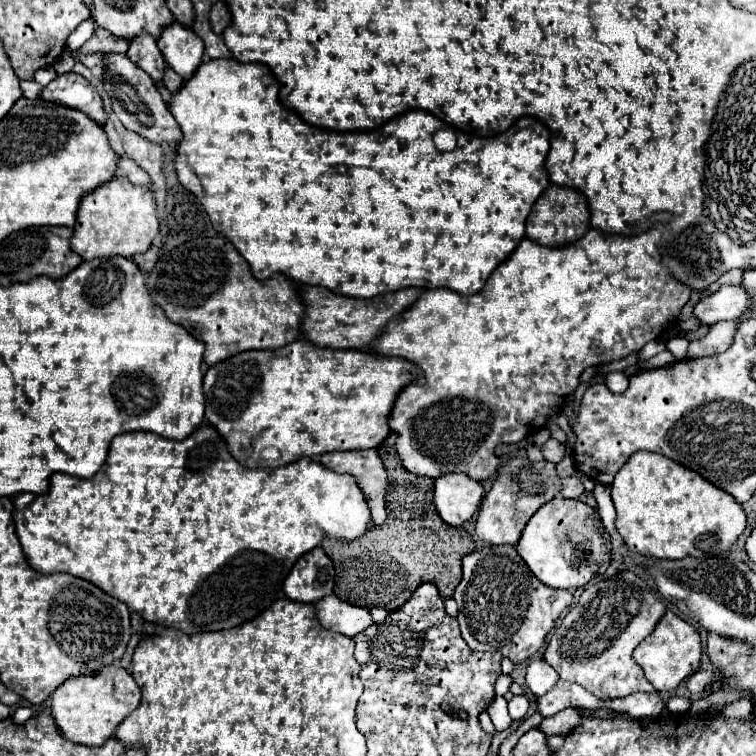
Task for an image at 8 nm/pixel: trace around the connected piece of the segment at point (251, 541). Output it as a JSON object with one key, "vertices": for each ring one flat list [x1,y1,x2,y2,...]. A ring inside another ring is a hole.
{"vertices":[[201,425,191,437,183,441,173,441,159,437,155,433,123,433,117,435,111,445,107,459,103,467,91,477,91,479,81,479,81,477,71,477,65,473,55,473,51,479,51,487,45,495,33,495,33,493,21,493,13,499,13,523,17,529,17,537,21,541,23,553,29,561,29,565,39,571,39,573,71,573,73,577,91,581,97,585,101,591,107,595,113,595,119,601,125,601,125,605,139,613,145,621,171,627,177,631,183,631,187,635,203,633,203,631,221,631,221,629,231,629,237,627,245,621,255,619,261,611,271,607,277,599,283,599,283,581,289,575,293,563,317,547,325,537,337,537,337,539,347,539,353,541,361,537,371,523,371,513,367,507,367,501,357,487,355,479,351,475,339,475,321,463,303,457,297,459,295,463,283,465,275,471,271,469,247,469,239,465,227,451,225,441,221,435,211,427,211,425]]}

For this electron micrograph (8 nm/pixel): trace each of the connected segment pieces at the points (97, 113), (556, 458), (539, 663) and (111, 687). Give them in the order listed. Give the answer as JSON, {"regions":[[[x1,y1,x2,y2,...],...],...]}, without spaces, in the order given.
{"regions":[[[77,73,57,75,41,91,41,97,45,101,57,103,57,105,79,109,85,115,89,115,89,119,97,121,97,125,101,125,101,127,107,121,107,115,103,111,103,103,101,103,101,97,99,97,97,89,91,87,89,81,81,75,77,75]],[[549,439,549,441,545,441,543,443,543,447,541,447,541,453,543,453,543,457,545,457,545,461,551,461,551,463,558,464,561,459,563,459,563,455,565,455,565,447,557,441,557,439]],[[535,657,531,659,529,667,527,667,527,675,525,675,525,681,527,681,527,687,531,689,533,695,545,695,555,683,557,683,559,675,555,669,551,669,541,657]],[[105,667,99,675,67,679,51,695,51,715,65,739,81,745,103,745,115,735,121,721,139,707,139,699,141,691,125,669]]]}

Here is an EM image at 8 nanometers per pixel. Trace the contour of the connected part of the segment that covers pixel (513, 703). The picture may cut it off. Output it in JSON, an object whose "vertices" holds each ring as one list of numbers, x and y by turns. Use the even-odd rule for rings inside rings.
{"vertices":[[515,695,509,701,509,715,511,715,511,719,525,719,527,709,529,709,529,699,525,695]]}

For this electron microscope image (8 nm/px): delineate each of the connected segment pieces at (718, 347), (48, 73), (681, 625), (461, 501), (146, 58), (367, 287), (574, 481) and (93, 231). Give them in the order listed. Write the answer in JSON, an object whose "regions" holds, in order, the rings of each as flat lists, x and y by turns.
{"regions":[[[731,319,731,321,725,321,725,323,715,323,705,337,701,337,697,341,691,341,687,357,703,357,703,355,713,355,713,353,727,351,733,343,737,321,739,319]],[[41,67,41,69,37,69,35,71,35,75,33,75,33,81,37,81,41,87,45,87,53,77,55,77,57,73,55,73,55,69,53,67]],[[667,611,659,619,653,633,649,637,645,637,639,643,639,647,633,651,633,659,637,661,637,665,641,665,645,679,657,691,673,691,681,681,685,681,687,677,691,677,693,673,699,671,699,663,701,663,699,633,689,623,679,619,673,611]],[[451,473,451,475,443,475,435,481,435,507,441,515,441,519,447,525,453,527,461,527,465,521,469,521,473,517,473,513,479,509,479,503,483,499,483,487,479,481,469,479,465,473]],[[141,33,137,37,131,39,131,47,127,51,127,57,139,65,143,71,147,71,153,81,161,81,163,79,163,71,165,71,165,59,155,43,155,37,149,33]],[[211,59,201,63,191,79,183,81,177,93,171,95,169,111,175,117,179,129,183,131,183,141,177,145,175,171,179,183,191,191,207,211,213,229,225,235,237,251,247,259,253,277,265,281,269,273,283,273,295,283,319,285,329,291,337,291,339,295,349,295,357,299,377,297,381,293,405,289,405,287,421,287,421,289,437,289,445,287,461,295,473,295,483,289,487,277,495,271,499,263,503,263,513,249,521,243,525,235,525,219,537,201,537,195,549,187,549,177,545,171,545,157,549,153,549,129,531,117,523,117,509,131,497,137,473,137,459,133,457,147,449,151,449,157,435,149,433,133,443,129,445,123,435,115,425,111,409,111,399,115,369,133,333,133,319,127,307,125,299,115,287,111,279,103,279,83,269,71,269,67,261,63,239,63,237,59]],[[577,473,569,475,567,479,563,479,563,487,561,487,561,489,563,489,563,491,561,491,561,495,569,499,577,499,577,497,585,491,585,489,583,489,581,479,577,477]],[[115,175,111,181,97,187,97,191,89,191,89,195,81,199,77,209,77,223,73,227,71,247,85,261,113,255,133,257,137,253,145,253,157,233,159,219,155,211,153,191,145,185,133,185,125,177]]]}

